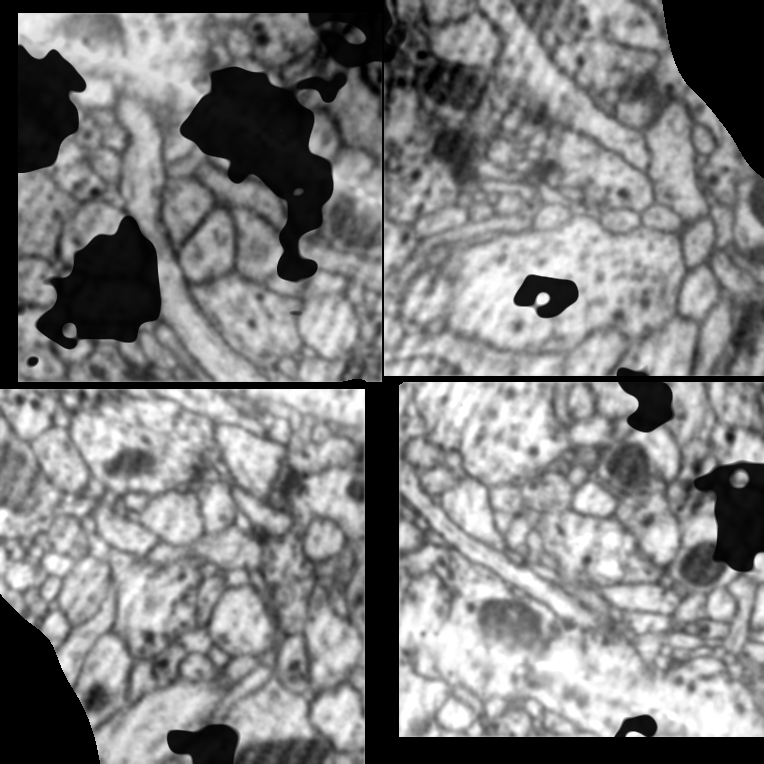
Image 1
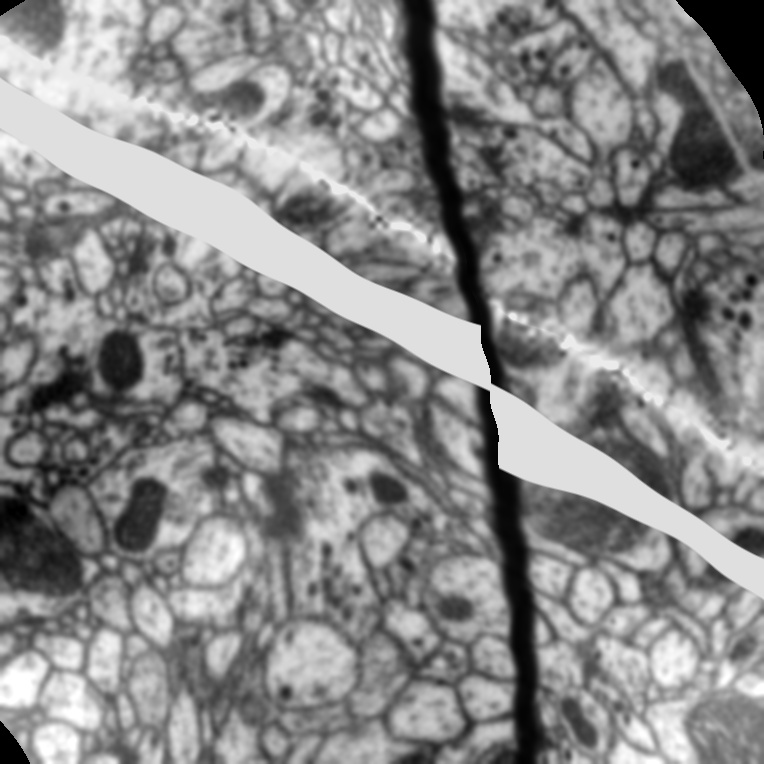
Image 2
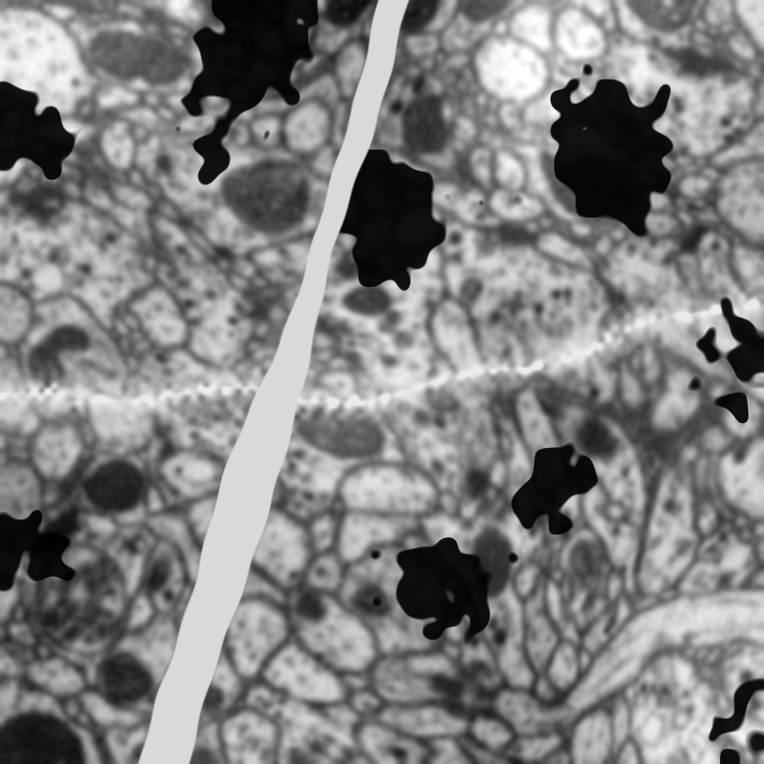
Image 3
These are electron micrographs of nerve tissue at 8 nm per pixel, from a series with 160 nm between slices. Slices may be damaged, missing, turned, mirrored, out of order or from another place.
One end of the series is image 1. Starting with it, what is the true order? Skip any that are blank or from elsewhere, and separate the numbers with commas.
1, 2, 3

